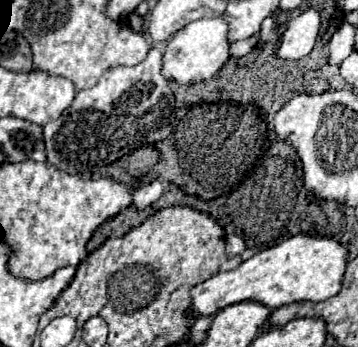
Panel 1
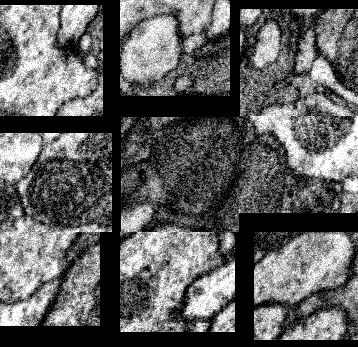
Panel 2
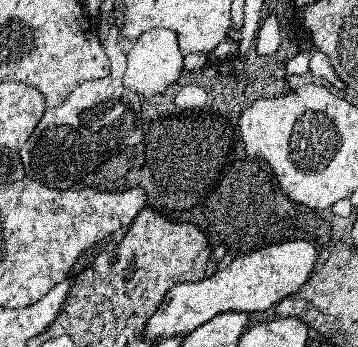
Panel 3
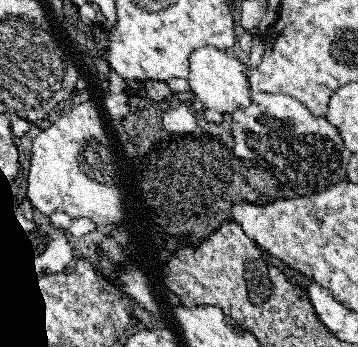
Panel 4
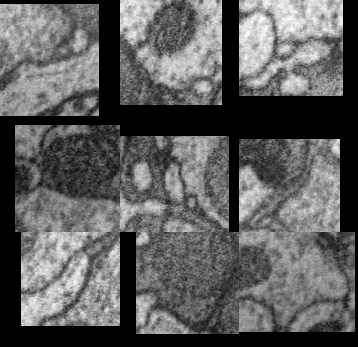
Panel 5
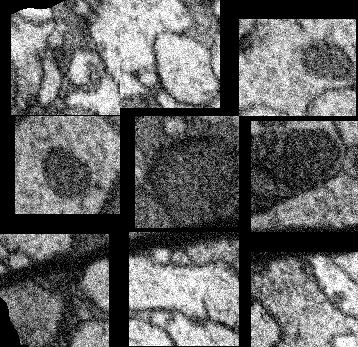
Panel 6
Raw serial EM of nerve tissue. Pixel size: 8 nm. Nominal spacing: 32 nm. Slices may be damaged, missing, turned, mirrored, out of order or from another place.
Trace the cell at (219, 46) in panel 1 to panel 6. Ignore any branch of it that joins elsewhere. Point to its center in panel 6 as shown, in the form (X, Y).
(184, 66)

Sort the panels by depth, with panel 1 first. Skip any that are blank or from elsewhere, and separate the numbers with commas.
1, 2, 3, 4, 5, 6

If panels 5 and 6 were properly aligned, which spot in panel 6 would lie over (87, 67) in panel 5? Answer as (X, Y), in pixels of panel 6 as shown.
(155, 280)

